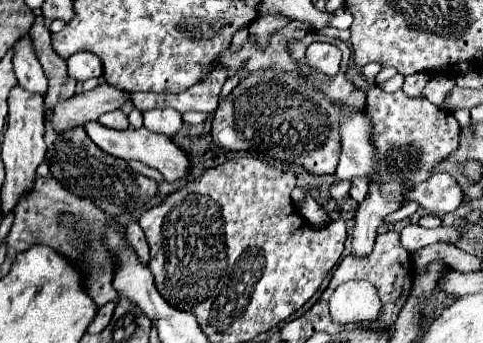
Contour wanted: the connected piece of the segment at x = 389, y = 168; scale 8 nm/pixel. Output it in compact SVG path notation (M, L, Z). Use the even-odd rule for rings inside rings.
M365 79L357 85L367 93L365 115L371 121L371 145L375 147L375 169L379 169L369 181L369 193L355 213L353 253L367 255L375 243L377 229L385 225L385 217L403 207L405 193L427 181L435 167L459 147L461 127L453 113L437 109L427 99L411 99L403 91L385 93L379 85L369 85Z

